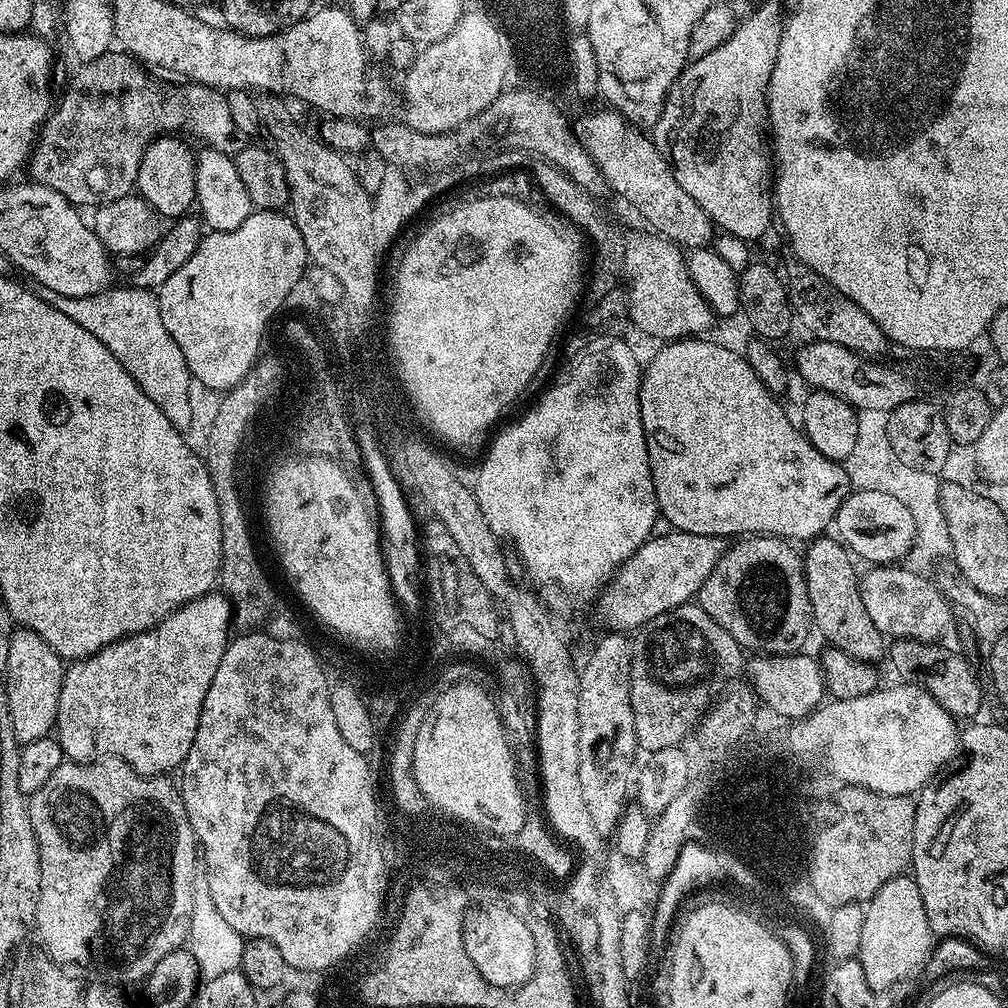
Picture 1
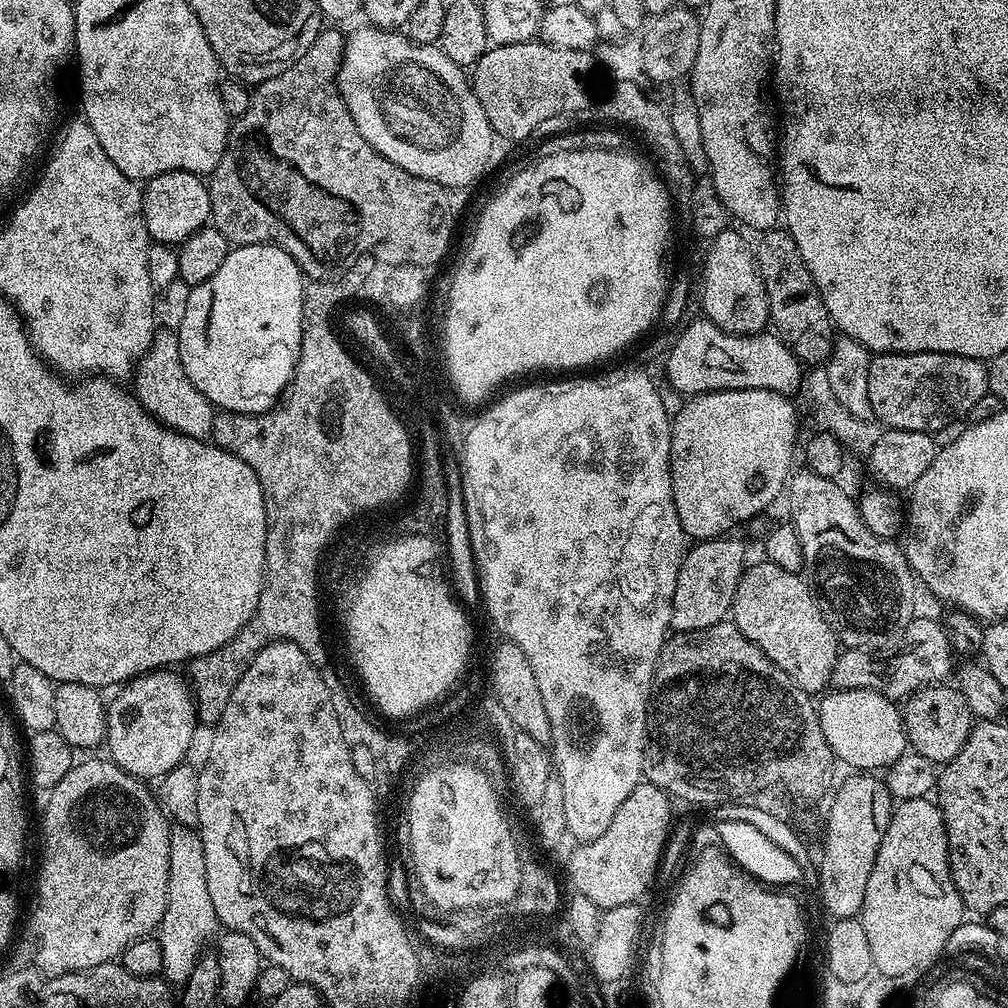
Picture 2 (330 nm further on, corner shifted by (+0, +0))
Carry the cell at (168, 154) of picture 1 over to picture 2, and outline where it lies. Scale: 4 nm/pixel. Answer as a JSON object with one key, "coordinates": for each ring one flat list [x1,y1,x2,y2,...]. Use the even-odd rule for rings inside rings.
{"coordinates":[[163,172,147,181,142,191,144,221,149,237,157,244,179,246,209,223,212,203,208,184,192,172]]}

